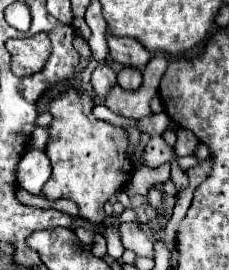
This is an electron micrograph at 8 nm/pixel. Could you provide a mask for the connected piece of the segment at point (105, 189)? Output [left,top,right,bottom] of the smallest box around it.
[42,95,134,225]

